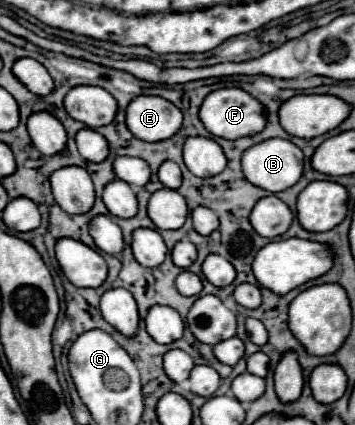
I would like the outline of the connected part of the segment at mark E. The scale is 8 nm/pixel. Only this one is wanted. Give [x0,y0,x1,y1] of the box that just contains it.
[127,96,183,142]

